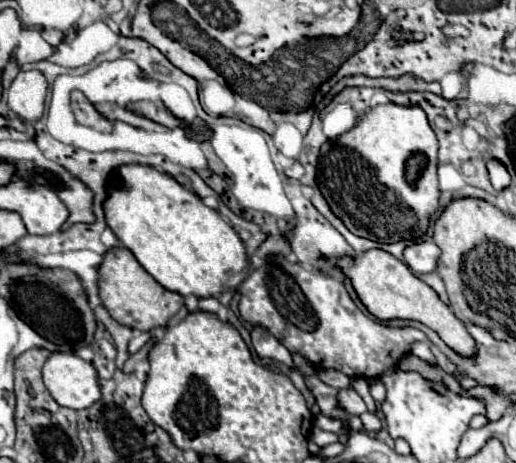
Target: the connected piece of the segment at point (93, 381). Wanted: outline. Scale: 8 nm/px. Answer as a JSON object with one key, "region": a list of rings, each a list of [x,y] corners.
{"region":[[[52,353],[44,363],[44,385],[58,405],[86,409],[100,399],[98,373],[94,365],[74,353]]]}

